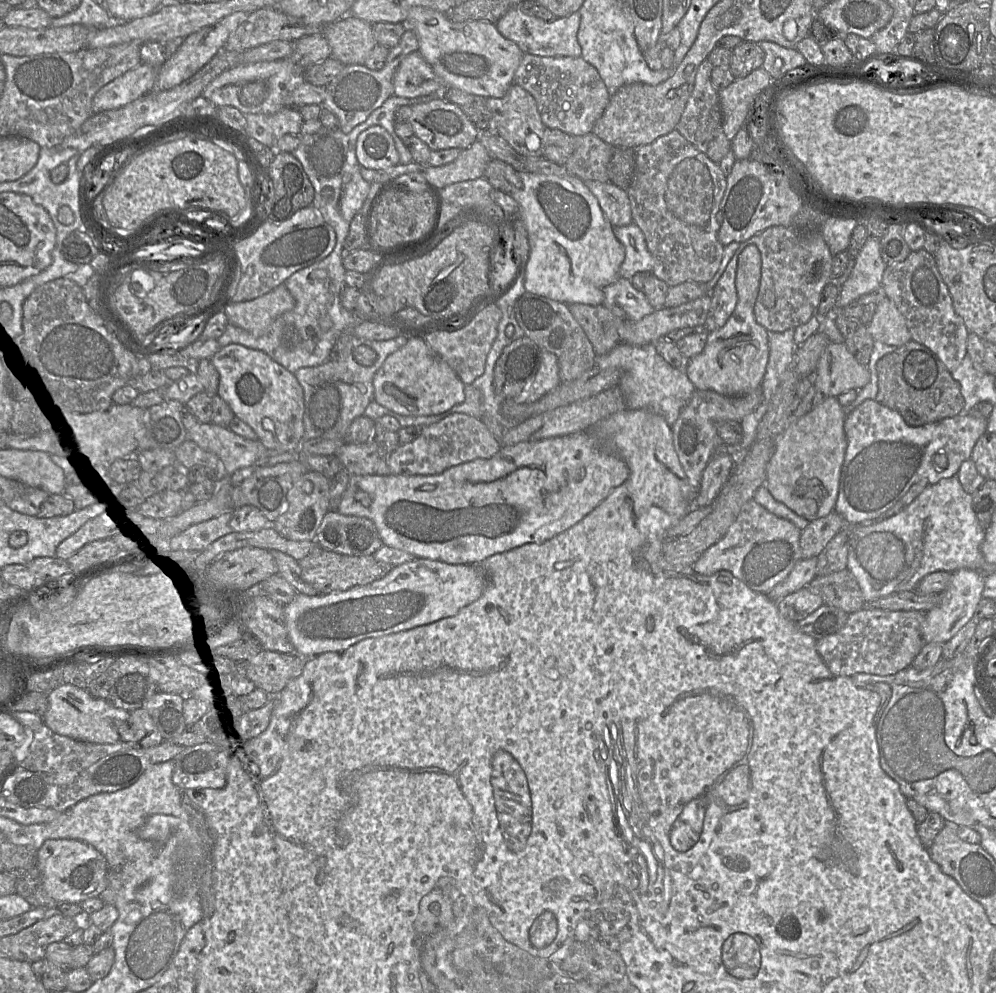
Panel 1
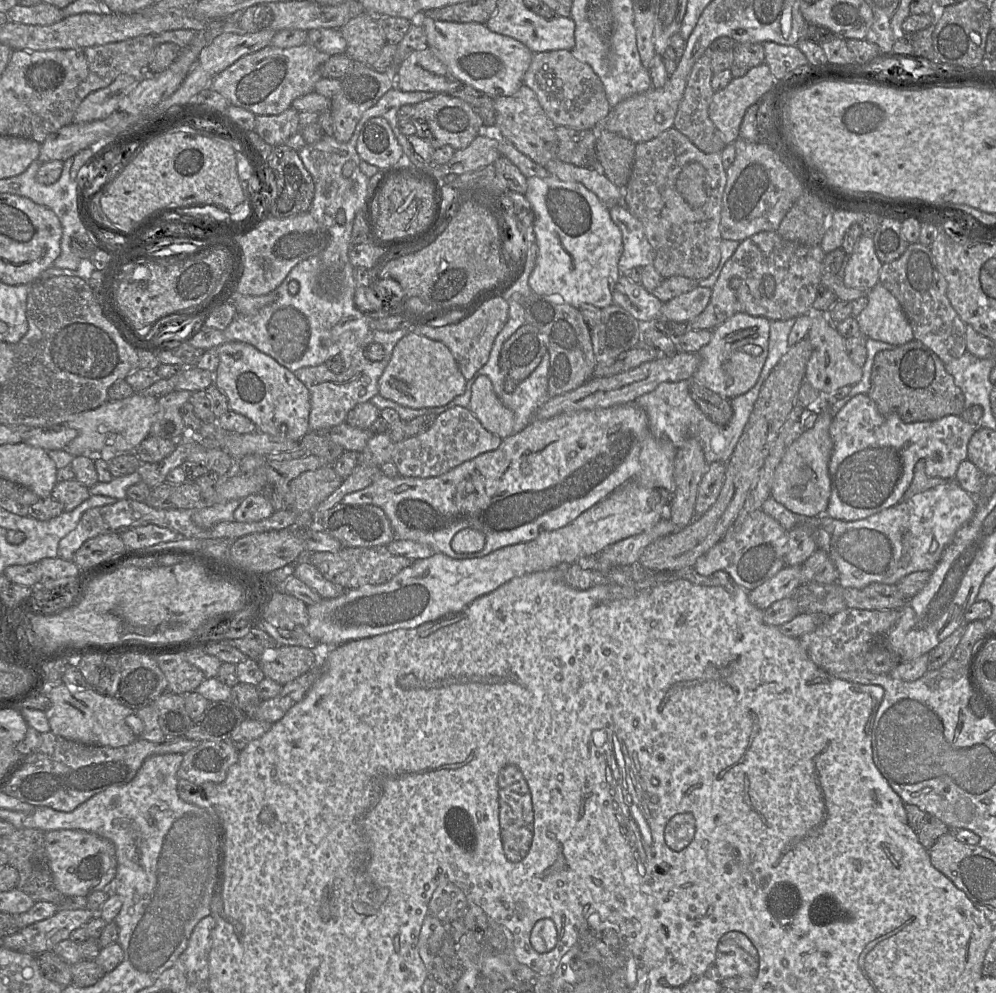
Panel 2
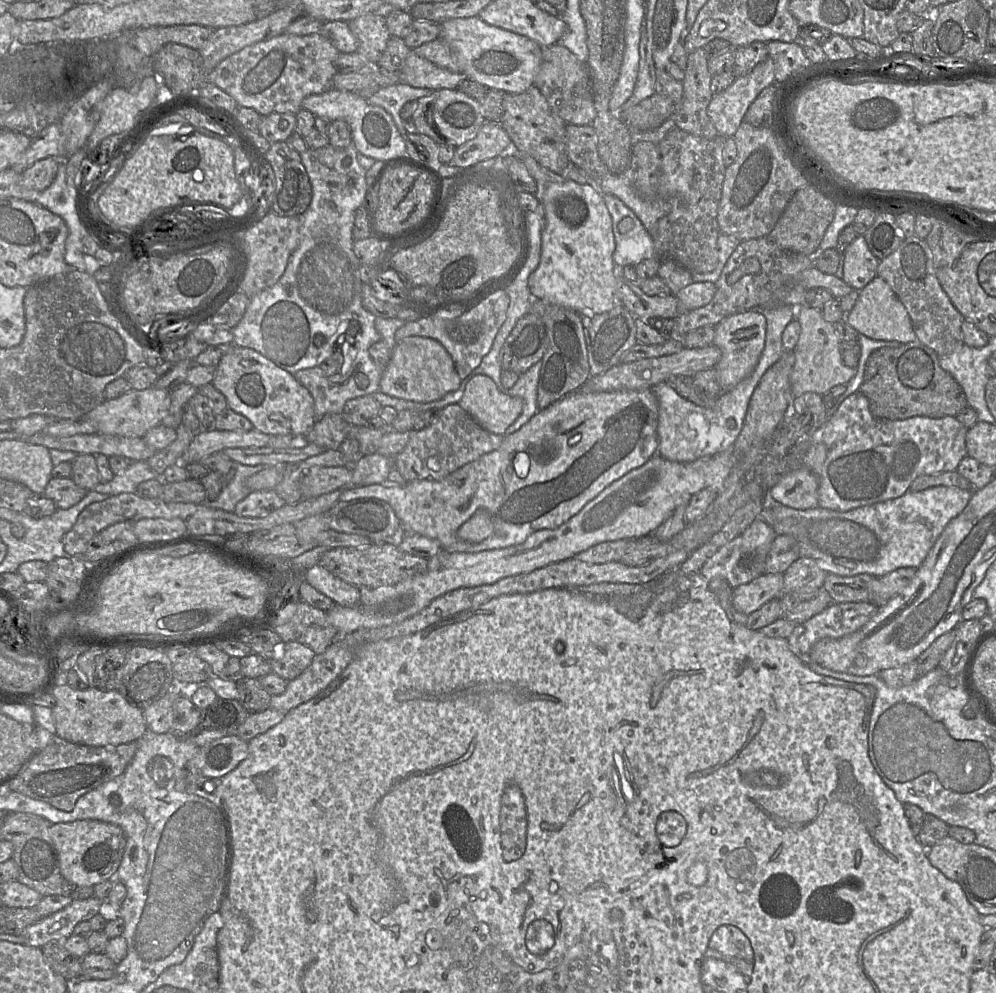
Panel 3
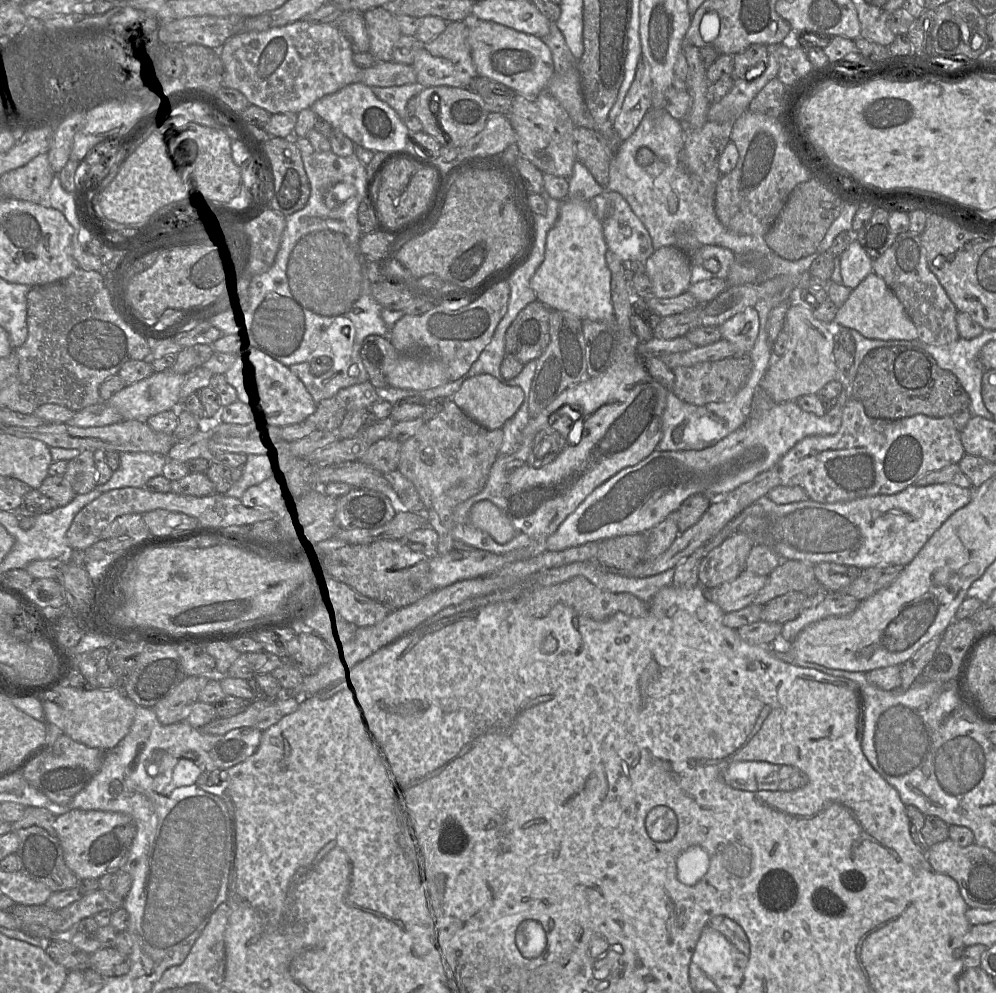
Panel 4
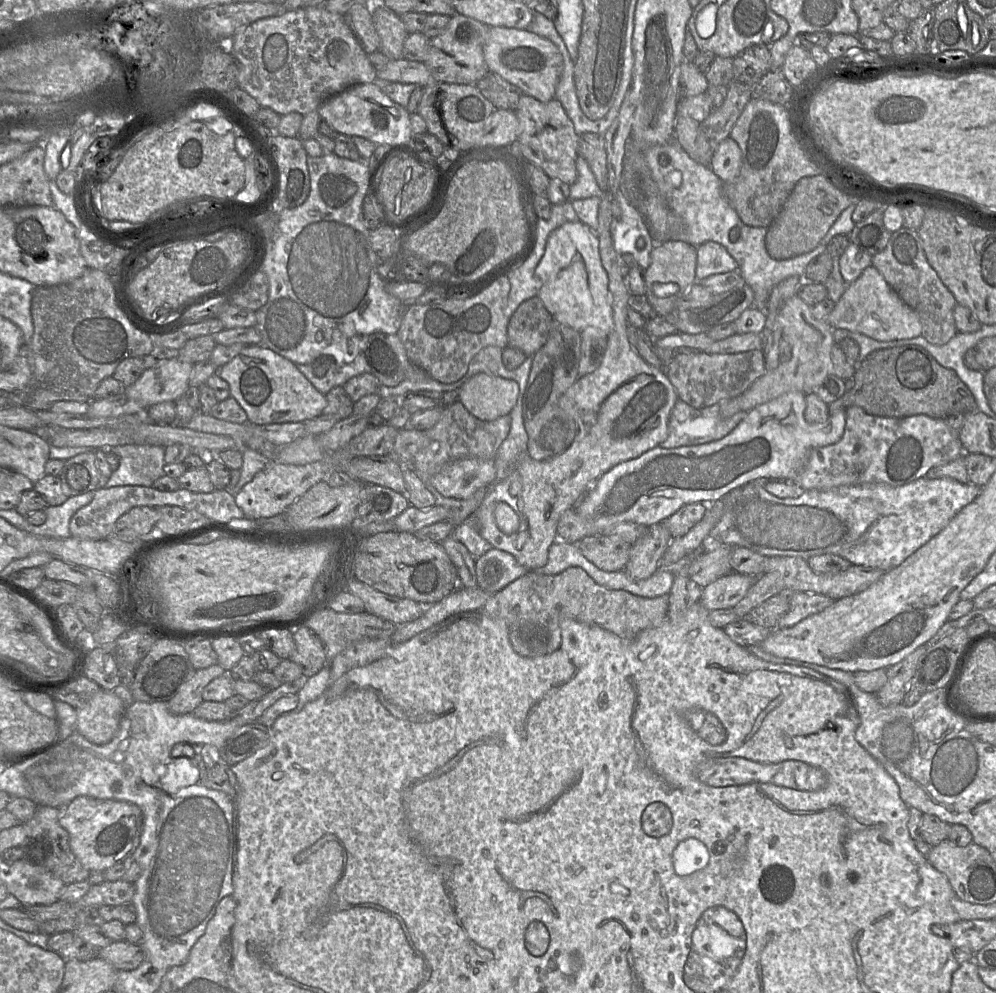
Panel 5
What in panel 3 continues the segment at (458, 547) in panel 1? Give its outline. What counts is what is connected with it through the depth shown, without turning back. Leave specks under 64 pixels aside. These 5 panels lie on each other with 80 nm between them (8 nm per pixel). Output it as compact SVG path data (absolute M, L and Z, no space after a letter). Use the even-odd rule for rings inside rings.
M653 389L643 390L619 390L613 392L585 393L576 390L555 401L548 407L539 410L526 424L513 434L503 436L501 445L494 451L486 453L453 473L449 474L442 480L413 480L407 481L404 485L389 480L381 484L371 484L365 486L346 486L342 489L339 500L342 502L351 501L359 498L376 498L388 503L398 517L401 527L407 533L416 533L422 536L437 540L443 550L449 552L480 552L485 550L502 549L524 543L525 540L533 533L542 529L556 529L571 517L576 515L589 501L595 498L610 484L645 464L658 451L658 400ZM547 451L546 459L542 457L542 452ZM479 509L486 510L492 517L494 531L481 542L470 543L461 540L457 536L458 529L469 520Z

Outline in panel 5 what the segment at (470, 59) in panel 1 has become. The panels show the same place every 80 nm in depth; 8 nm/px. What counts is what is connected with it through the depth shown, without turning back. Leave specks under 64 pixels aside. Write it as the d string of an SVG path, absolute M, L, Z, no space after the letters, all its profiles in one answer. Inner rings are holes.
M493 26L489 29L484 46L484 58L489 71L520 88L524 95L544 102L555 98L556 86L563 69L563 57L550 40L528 29Z

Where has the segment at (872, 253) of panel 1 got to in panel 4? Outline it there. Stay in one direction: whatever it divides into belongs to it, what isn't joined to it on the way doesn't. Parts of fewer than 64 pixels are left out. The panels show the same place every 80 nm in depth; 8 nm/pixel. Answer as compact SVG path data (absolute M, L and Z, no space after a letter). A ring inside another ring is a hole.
M854 239L840 255L840 267L842 284L854 289L873 272L873 260Z

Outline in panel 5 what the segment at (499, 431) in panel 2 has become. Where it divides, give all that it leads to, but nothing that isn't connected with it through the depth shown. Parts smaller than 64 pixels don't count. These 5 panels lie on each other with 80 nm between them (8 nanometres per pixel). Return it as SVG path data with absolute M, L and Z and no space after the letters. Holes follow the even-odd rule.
M478 373L457 390L457 401L476 418L492 421L509 415L519 396L519 386L513 380Z

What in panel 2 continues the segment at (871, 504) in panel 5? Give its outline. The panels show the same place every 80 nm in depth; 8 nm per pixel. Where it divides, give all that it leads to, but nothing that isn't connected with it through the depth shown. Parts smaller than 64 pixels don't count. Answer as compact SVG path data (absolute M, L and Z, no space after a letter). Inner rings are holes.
M954 478L864 519L844 521L828 514L812 517L802 515L800 525L814 530L817 550L823 550L830 556L838 571L838 583L842 587L863 588L871 583L896 585L912 572L932 572L955 533L972 518L976 508L976 497L963 490Z

